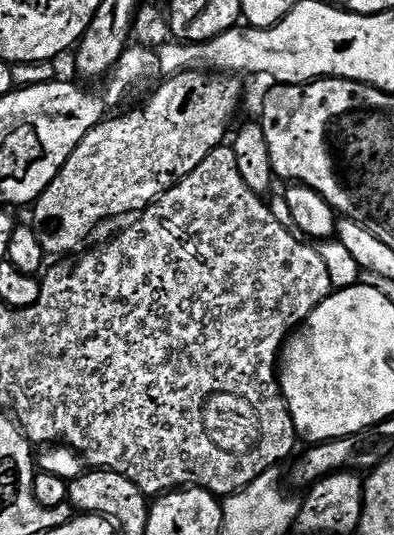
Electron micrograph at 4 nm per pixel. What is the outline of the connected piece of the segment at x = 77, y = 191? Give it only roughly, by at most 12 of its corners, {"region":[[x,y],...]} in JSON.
{"region":[[166,77],[32,203],[46,255],[140,211],[226,141],[240,84]]}

